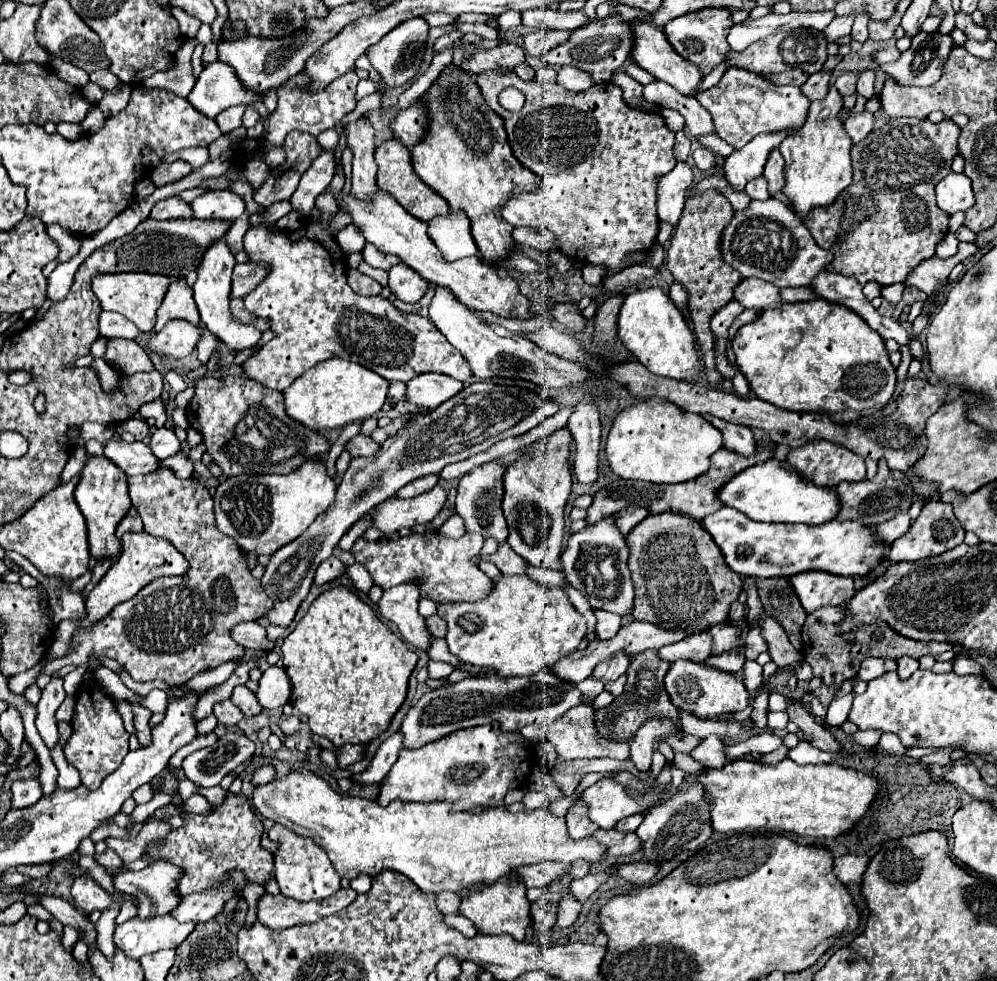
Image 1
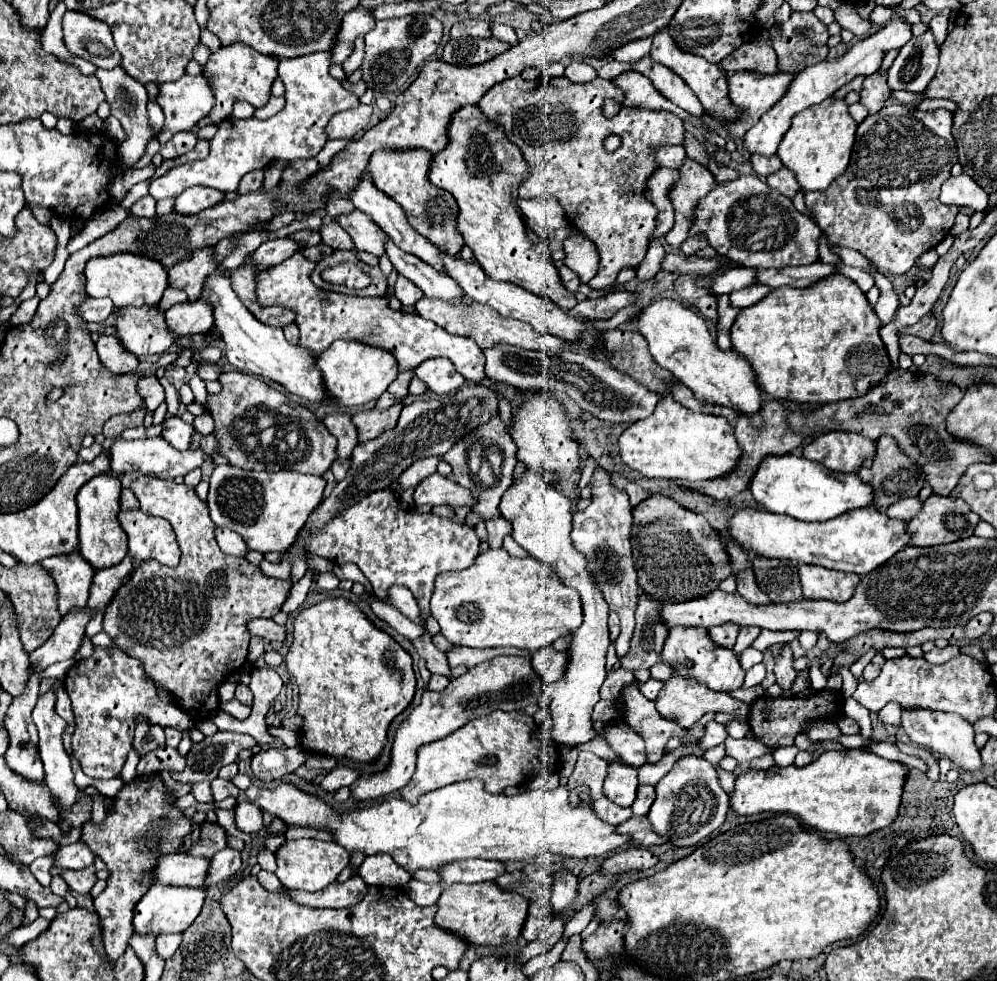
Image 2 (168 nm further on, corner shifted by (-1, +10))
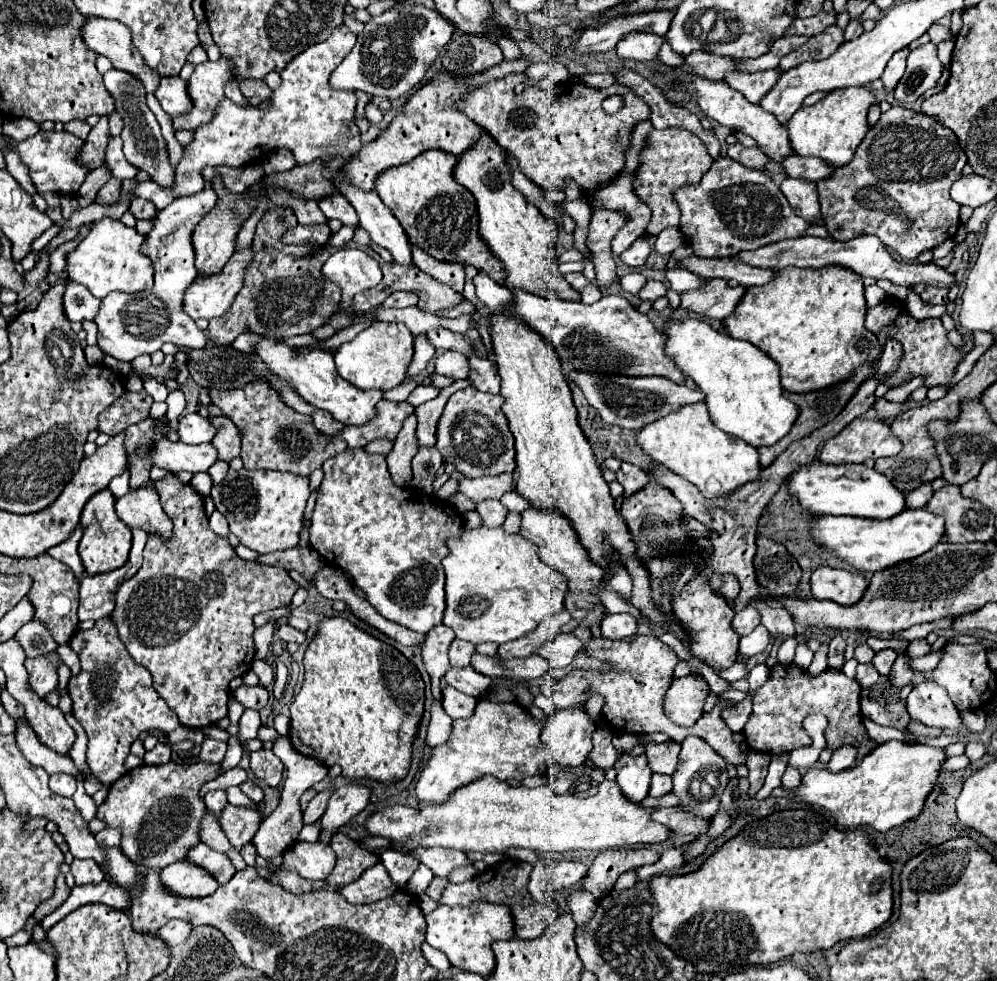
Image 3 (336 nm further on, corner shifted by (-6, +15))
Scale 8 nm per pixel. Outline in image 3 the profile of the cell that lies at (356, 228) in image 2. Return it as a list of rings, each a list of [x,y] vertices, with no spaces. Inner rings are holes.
[[[338,192],[326,196],[326,198],[320,198],[318,200],[318,206],[320,210],[324,212],[324,216],[330,220],[330,218],[338,218],[344,226],[356,226],[358,220],[356,220],[356,212],[352,212],[352,208],[348,208],[348,200],[344,200]]]

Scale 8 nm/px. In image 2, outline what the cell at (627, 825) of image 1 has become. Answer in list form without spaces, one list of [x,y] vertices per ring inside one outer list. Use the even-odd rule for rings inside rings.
[[[639,785],[639,791],[637,791],[637,799],[635,803],[631,805],[631,811],[635,817],[641,817],[641,815],[647,815],[651,803],[655,799],[655,791],[651,785]]]

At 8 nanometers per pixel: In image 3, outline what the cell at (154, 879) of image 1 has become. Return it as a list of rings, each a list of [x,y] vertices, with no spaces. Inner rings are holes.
[[[202,842],[196,848],[192,848],[192,852],[188,852],[188,860],[206,868],[218,880],[218,884],[228,882],[236,872],[236,868],[232,866],[226,854],[220,854]]]

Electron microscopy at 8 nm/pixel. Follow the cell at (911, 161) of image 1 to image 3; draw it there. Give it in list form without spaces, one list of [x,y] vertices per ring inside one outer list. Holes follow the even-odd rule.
[[[892,106],[888,112],[882,114],[880,122],[870,128],[852,162],[836,168],[832,178],[818,184],[820,208],[828,234],[834,240],[852,240],[862,232],[874,234],[888,250],[894,250],[900,258],[916,260],[920,252],[932,250],[944,240],[954,238],[960,226],[960,206],[950,198],[950,186],[962,176],[962,168],[966,162],[968,158],[950,128],[942,128],[940,122],[924,116],[922,112],[916,114],[908,108]]]

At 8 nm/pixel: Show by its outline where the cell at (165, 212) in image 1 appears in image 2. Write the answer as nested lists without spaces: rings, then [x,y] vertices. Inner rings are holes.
[[[147,195],[147,197],[141,197],[141,199],[131,207],[131,213],[137,215],[137,217],[153,217],[153,215],[155,215],[155,205],[157,205],[157,201],[155,201],[151,195]]]

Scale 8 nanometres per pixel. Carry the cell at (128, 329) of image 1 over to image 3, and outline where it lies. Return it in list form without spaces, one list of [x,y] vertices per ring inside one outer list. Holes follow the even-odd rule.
[[[68,282],[62,296],[62,306],[68,322],[84,322],[94,320],[96,308],[100,308],[100,300],[92,296],[84,284]]]

